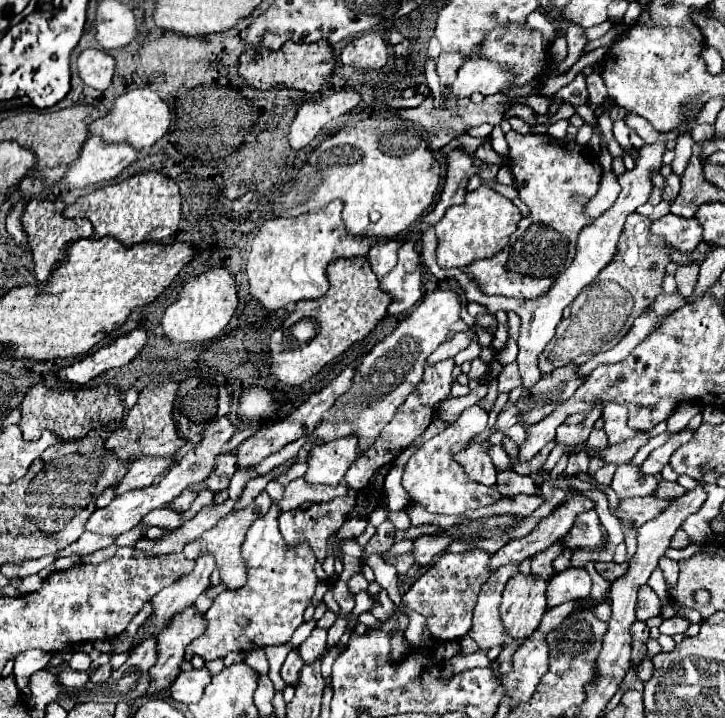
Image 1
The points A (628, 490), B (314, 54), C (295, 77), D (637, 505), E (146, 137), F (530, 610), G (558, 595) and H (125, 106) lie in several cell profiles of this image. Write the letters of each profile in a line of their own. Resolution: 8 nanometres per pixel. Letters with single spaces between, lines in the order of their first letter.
A
B C
D
E H
F
G

